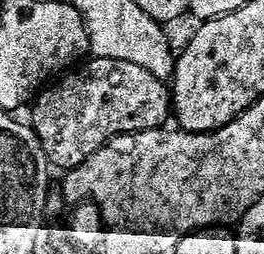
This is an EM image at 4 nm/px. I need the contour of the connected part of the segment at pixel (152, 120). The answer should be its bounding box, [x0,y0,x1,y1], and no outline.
[31,56,171,171]

